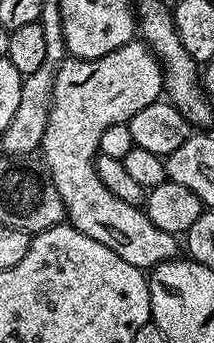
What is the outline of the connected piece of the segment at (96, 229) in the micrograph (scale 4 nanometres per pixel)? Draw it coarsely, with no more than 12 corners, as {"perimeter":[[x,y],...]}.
{"perimeter":[[136,38],[55,69],[41,157],[71,227],[144,270],[176,233],[97,178],[101,134],[164,95]]}

